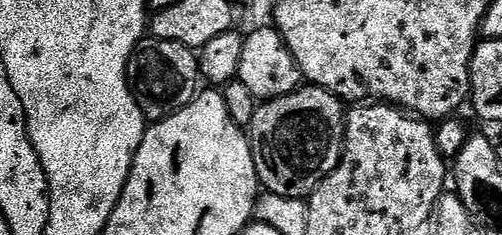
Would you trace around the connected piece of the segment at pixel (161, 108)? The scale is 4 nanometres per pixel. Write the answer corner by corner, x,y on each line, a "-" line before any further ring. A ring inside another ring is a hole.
143,38
130,55
126,81
130,83
130,92
147,121
157,122
168,118
188,106
188,102
199,91
200,73
195,49
186,48
180,42

